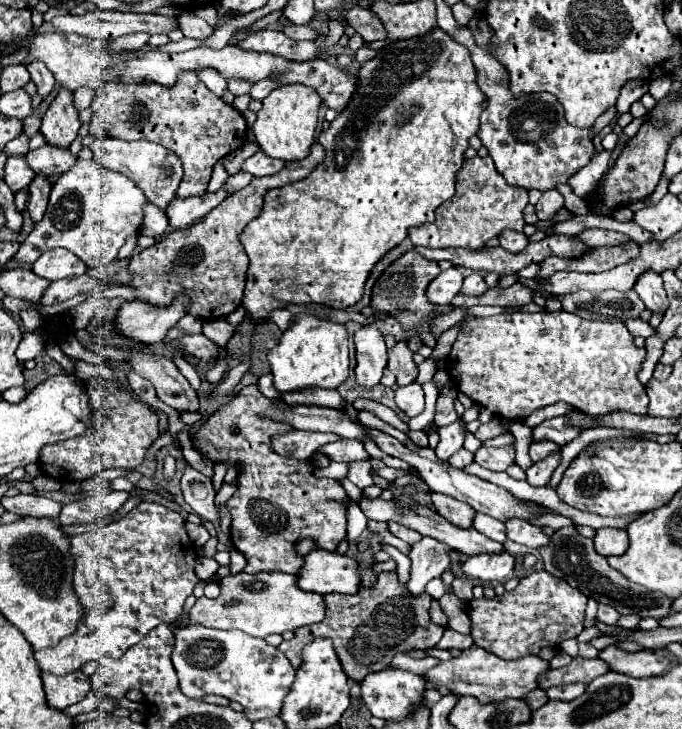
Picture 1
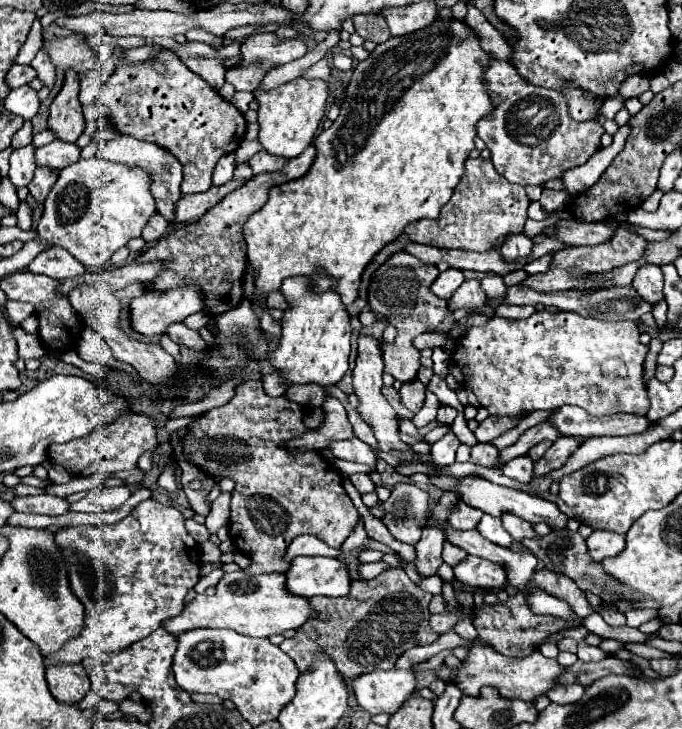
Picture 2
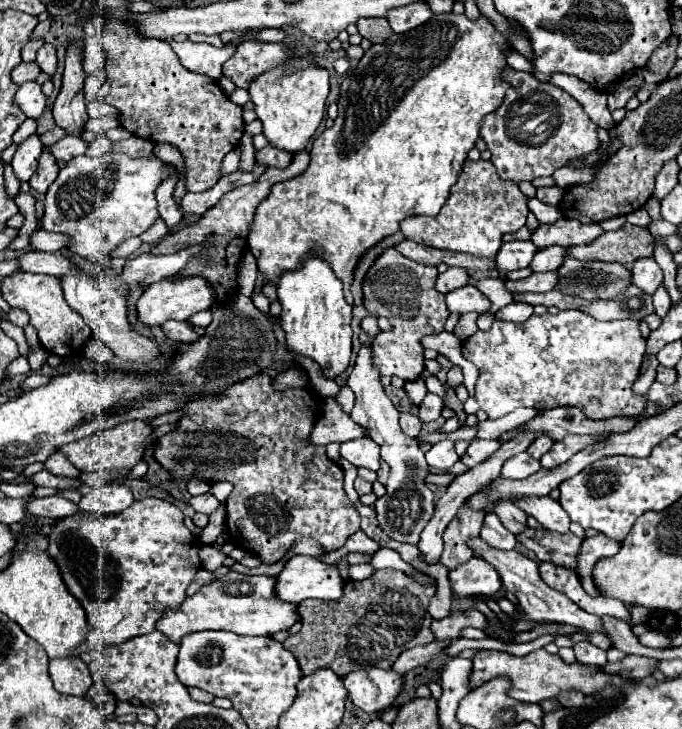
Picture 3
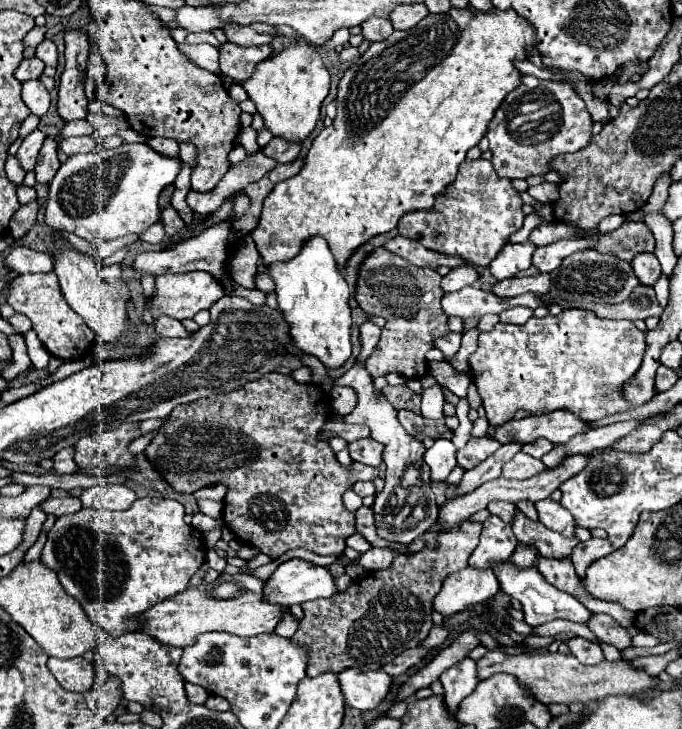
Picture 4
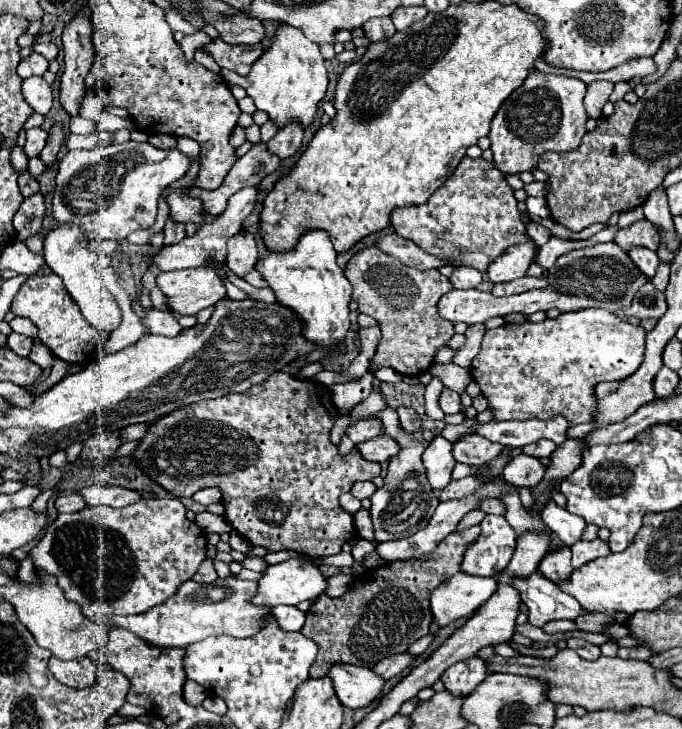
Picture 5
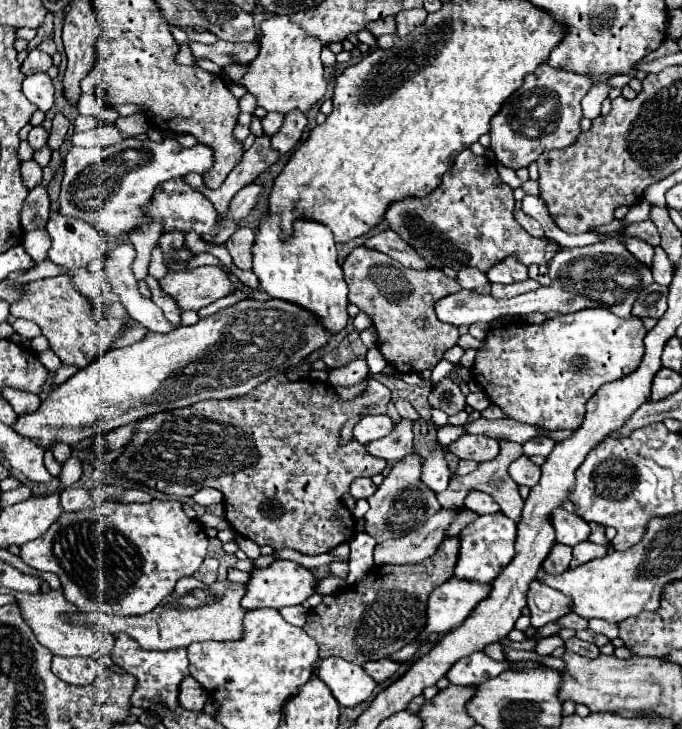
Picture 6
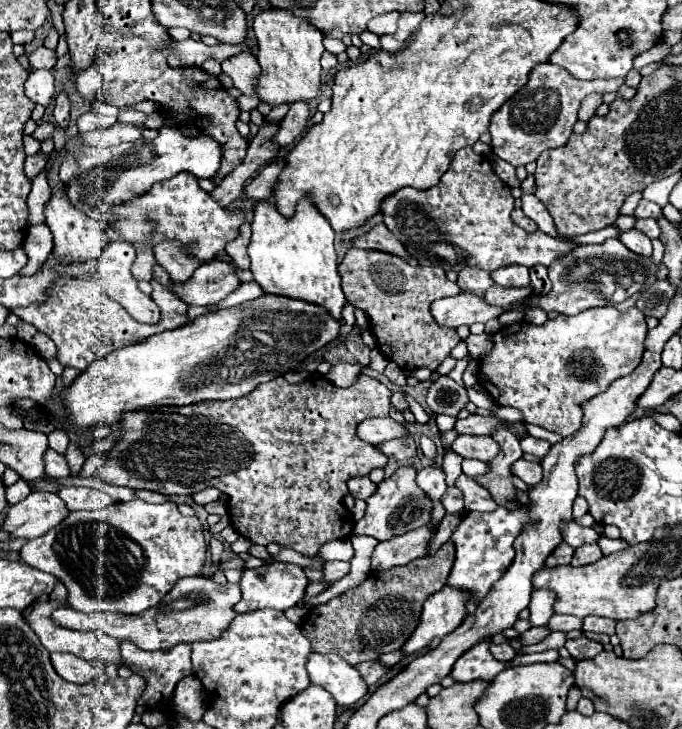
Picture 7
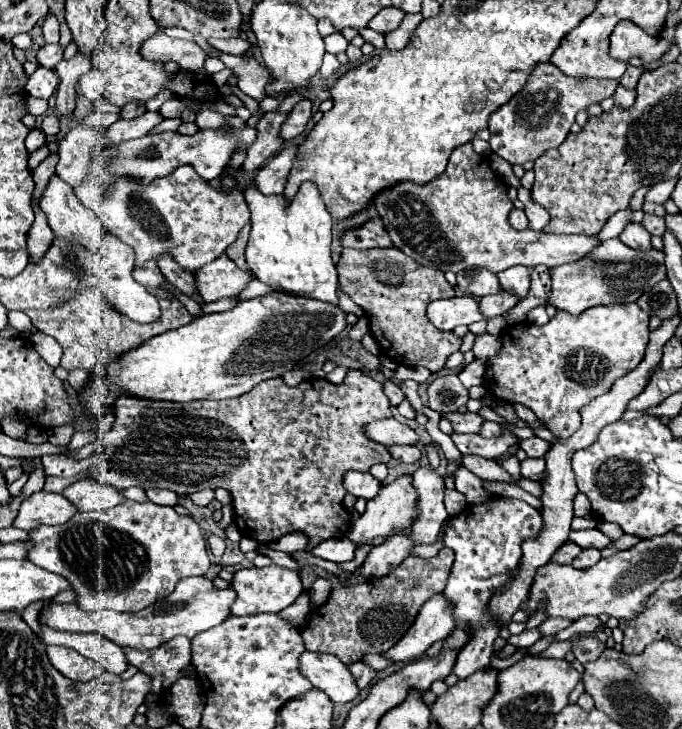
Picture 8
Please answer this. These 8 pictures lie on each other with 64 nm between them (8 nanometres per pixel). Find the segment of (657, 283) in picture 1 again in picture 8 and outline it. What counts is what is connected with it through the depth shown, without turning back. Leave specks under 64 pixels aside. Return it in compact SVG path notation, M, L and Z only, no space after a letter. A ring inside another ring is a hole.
M628 222L620 234L620 240L624 244L628 244L630 248L636 248L636 250L648 250L650 248L650 232L638 222Z

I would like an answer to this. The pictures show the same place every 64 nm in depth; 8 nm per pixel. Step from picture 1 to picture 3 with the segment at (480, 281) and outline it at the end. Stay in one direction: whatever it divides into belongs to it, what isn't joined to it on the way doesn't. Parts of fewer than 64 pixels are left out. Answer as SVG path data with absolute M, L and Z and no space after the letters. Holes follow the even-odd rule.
M468 284L466 288L454 290L446 294L446 306L450 312L456 314L466 314L466 312L476 312L476 314L484 314L490 310L492 302L488 300L488 296L484 296L476 286Z

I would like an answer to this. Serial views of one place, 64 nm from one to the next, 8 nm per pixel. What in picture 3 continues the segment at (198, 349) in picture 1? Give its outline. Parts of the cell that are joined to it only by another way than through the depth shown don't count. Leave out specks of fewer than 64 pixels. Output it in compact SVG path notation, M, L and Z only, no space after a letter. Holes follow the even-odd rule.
M166 320L166 324L162 324L160 328L166 334L166 338L172 340L172 342L192 342L192 340L198 338L198 334L192 328L188 328L186 322Z

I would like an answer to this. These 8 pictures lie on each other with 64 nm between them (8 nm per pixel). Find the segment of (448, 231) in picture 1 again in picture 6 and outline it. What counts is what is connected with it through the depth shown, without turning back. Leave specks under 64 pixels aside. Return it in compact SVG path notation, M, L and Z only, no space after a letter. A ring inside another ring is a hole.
M466 148L456 156L452 168L444 174L442 184L436 190L432 190L426 198L408 196L404 200L392 202L384 218L390 230L394 230L400 238L404 238L406 244L412 244L412 248L416 248L416 252L420 252L420 256L428 260L428 266L434 268L450 266L454 270L460 270L464 266L474 266L482 272L488 272L494 264L498 264L508 256L514 256L526 266L546 264L546 248L550 240L528 236L528 232L514 220L515 203L512 188L500 180L496 166L490 164L490 160L484 156L474 156L472 150Z

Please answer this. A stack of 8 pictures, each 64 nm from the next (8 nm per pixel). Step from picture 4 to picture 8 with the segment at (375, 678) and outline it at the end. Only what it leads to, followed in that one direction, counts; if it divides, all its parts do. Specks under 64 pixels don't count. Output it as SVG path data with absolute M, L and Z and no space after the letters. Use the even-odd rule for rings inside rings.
M302 652L300 654L300 674L304 674L314 688L328 694L332 702L346 704L358 696L358 686L348 672L346 664L342 664L332 654L318 652Z

